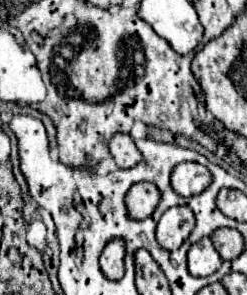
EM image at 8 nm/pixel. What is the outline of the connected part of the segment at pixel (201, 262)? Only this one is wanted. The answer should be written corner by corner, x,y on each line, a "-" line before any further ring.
211,237
201,239
199,243
195,243
189,249
189,273
193,277
207,277
211,273
215,273
221,267
223,259
217,253
217,249
213,247

